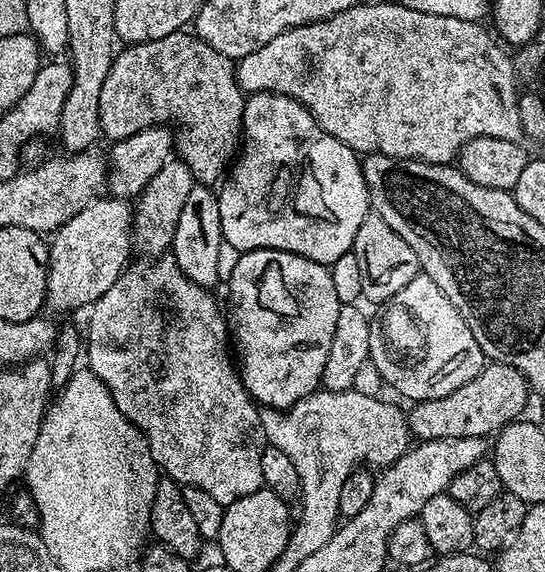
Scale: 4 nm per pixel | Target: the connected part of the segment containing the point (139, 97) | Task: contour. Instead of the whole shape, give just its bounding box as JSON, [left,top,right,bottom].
[99,30,245,185]

